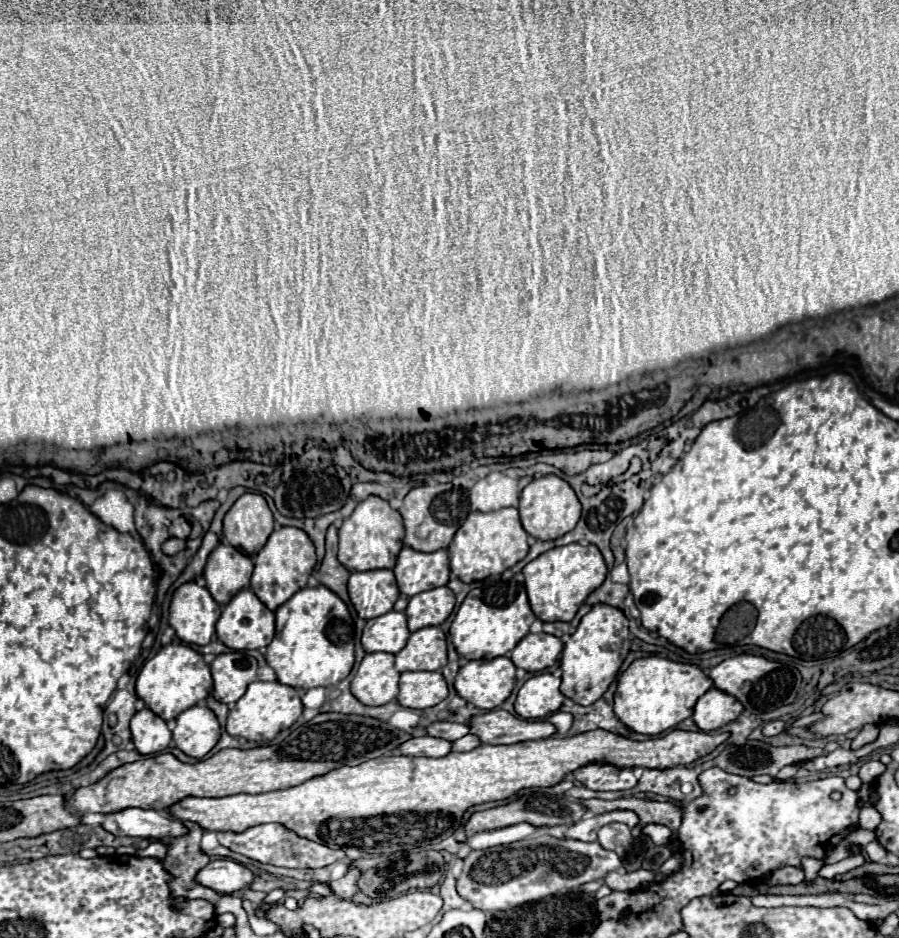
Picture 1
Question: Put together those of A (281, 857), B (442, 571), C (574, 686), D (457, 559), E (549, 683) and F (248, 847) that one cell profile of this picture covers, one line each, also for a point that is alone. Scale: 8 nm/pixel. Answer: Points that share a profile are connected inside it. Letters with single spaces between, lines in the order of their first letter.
A F
B
C
D
E

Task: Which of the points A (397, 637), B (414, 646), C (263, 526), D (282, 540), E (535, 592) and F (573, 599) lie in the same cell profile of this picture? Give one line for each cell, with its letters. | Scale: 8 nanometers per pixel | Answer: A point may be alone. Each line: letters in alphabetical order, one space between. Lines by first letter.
A
B
C
D
E F

